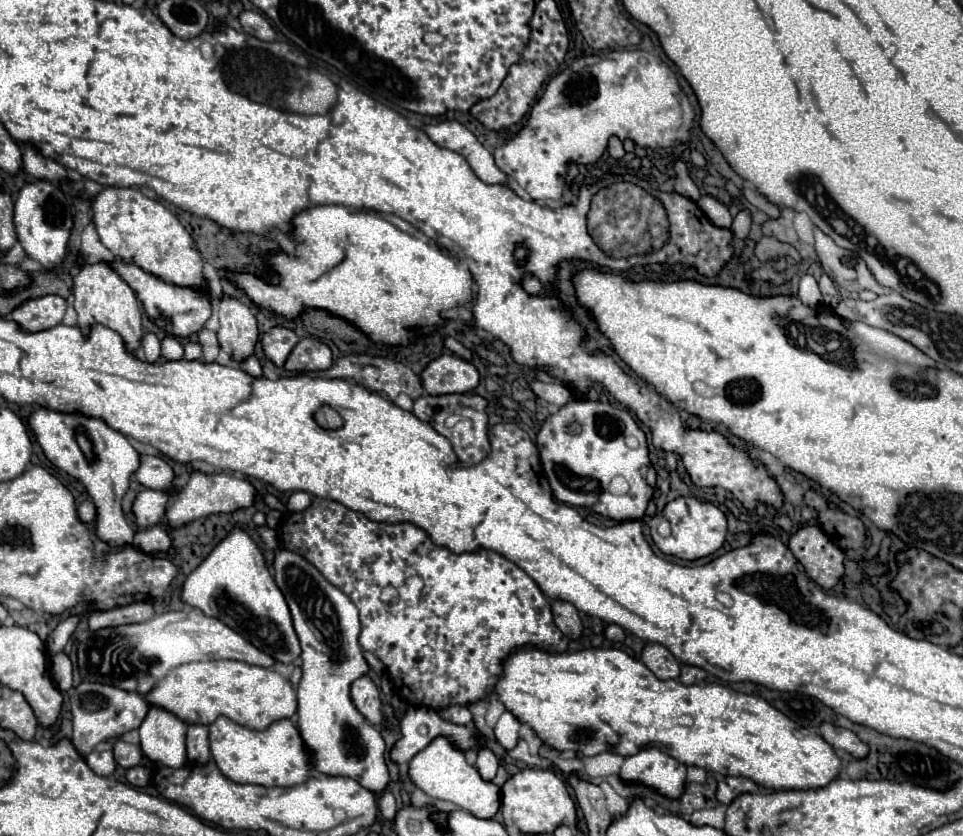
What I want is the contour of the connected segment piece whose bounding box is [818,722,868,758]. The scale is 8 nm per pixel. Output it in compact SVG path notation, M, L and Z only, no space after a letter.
M822 722L822 724L818 726L818 730L820 730L820 736L822 736L828 744L832 744L834 748L844 748L844 750L848 750L850 754L854 754L856 758L864 758L864 756L868 754L868 746L866 746L852 730L838 728L838 726L830 724L830 722Z

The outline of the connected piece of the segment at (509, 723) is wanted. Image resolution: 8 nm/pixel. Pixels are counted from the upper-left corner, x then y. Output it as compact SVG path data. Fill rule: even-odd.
M504 712L500 716L500 720L496 722L494 726L494 734L496 734L496 740L506 748L506 750L512 750L516 744L518 744L518 730L520 730L520 720L512 714L512 712Z

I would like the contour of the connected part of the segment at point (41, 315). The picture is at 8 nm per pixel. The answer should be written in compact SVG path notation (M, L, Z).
M46 294L46 296L22 302L8 316L14 322L18 322L24 330L36 332L36 330L48 330L60 324L64 318L64 312L66 312L66 300L62 296Z

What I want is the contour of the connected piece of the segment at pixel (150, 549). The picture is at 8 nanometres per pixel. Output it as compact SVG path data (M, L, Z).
M150 528L144 530L140 534L136 534L134 538L134 546L148 552L148 554L156 554L156 552L166 552L172 546L172 538L164 528Z

